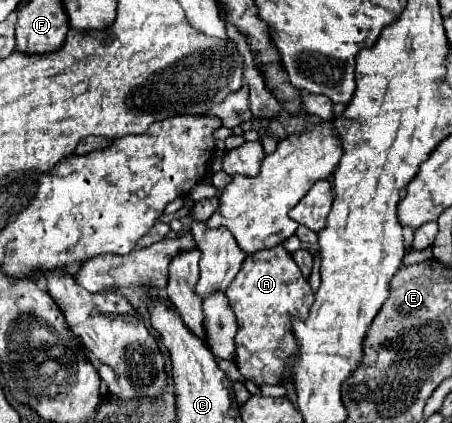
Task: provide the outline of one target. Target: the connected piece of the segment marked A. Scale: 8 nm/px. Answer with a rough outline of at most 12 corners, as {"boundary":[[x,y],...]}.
{"boundary":[[278,245],[242,263],[226,291],[234,361],[280,383],[294,355],[290,317],[314,293]]}

